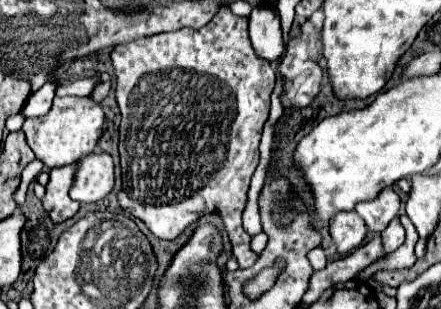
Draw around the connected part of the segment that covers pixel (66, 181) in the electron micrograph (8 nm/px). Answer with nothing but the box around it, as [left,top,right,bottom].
[42,163,80,223]

